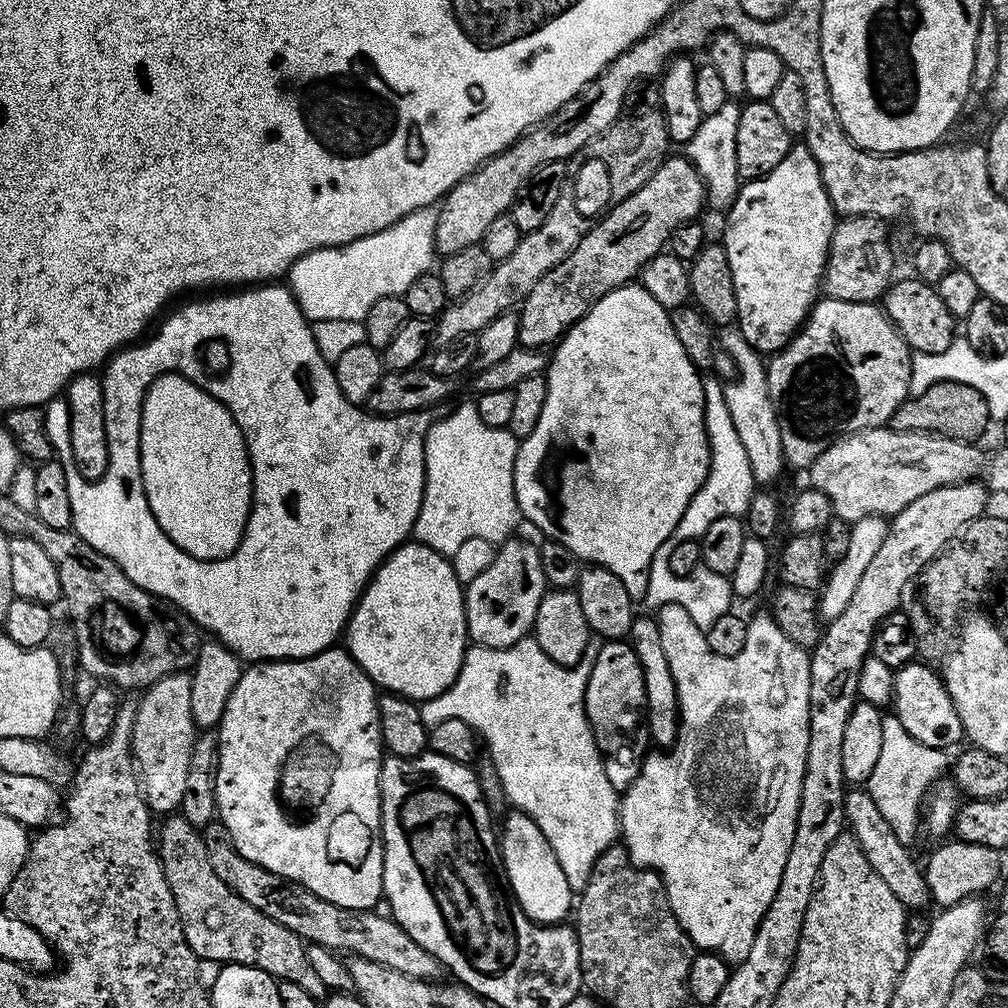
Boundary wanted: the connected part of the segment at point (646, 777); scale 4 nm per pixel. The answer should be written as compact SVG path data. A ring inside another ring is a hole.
M683 604L659 605L654 619L662 634L662 651L666 654L666 662L670 662L670 674L674 674L674 686L678 690L678 706L680 707L680 723L676 729L676 742L667 750L649 751L644 757L638 778L626 789L618 800L620 810L620 831L624 849L628 852L630 862L638 868L649 868L657 872L666 886L666 898L670 902L670 910L674 910L674 918L682 926L682 930L692 939L697 949L715 952L717 956L735 966L750 954L750 946L754 946L754 934L770 906L774 902L774 894L782 882L782 870L786 870L786 858L790 855L790 842L794 842L794 830L798 818L798 806L802 794L802 778L806 770L806 746L810 746L810 662L809 653L799 648L782 632L771 614L751 617L748 620L746 646L733 656L719 656L710 650L704 637L705 629L699 628L686 614Z

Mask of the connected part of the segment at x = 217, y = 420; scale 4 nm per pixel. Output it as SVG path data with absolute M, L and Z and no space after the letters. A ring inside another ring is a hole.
M171 370L163 371L141 399L140 473L147 504L159 528L184 553L199 560L231 556L244 536L252 508L252 466L241 428L226 406L192 380Z

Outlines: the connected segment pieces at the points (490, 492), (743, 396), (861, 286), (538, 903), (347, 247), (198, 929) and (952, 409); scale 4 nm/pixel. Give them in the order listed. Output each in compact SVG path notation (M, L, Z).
M475 403L460 404L449 416L437 419L428 430L424 443L424 497L418 518L412 527L415 543L452 557L454 550L466 538L486 538L503 542L513 535L516 523L521 523L520 507L514 494L514 462L518 451L517 437L507 428L486 426L478 415Z
M724 330L718 338L722 352L733 359L736 364L736 375L723 385L726 410L730 410L730 422L734 422L734 430L738 430L738 439L742 442L742 450L746 450L746 458L750 462L752 477L757 485L772 486L786 469L784 451L782 450L782 434L778 426L778 414L774 410L774 402L768 389L768 369L761 353L746 342L739 330Z
M845 216L837 223L832 230L822 281L823 291L831 299L866 304L879 301L888 291L894 280L892 267L896 264L888 228L878 216Z
M512 810L509 813L504 820L504 829L499 829L498 843L500 863L512 897L535 924L547 926L567 921L574 908L574 893L566 874L562 874L562 866L550 842L546 842L546 834L542 834L538 822L524 812Z
M419 208L417 212L410 213L406 218L402 218L398 222L394 222L386 230L375 232L369 236L358 238L349 244L340 244L336 248L319 248L310 254L306 254L302 258L298 258L292 263L291 268L286 273L287 287L291 288L292 296L298 302L298 306L302 310L302 314L309 322L317 322L316 320L356 320L363 322L366 314L370 310L370 306L374 306L374 302L378 302L378 298L386 298L387 296L403 296L404 292L412 282L420 275L427 273L433 267L432 256L437 255L436 239L434 238L434 230L436 229L436 212L432 208Z
M172 814L158 828L158 859L164 865L164 877L174 894L180 915L179 931L186 947L201 961L217 960L217 965L241 964L275 976L277 981L298 982L306 994L323 1001L326 989L322 978L310 967L306 944L298 934L286 930L274 918L266 918L262 910L254 910L250 902L238 898L210 866L206 842L201 829L195 828L184 816Z
M940 381L930 386L924 394L904 401L892 415L890 426L899 432L933 432L955 440L974 442L990 425L986 398L974 388L956 381Z

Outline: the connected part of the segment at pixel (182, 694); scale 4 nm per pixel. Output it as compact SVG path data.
M175 672L158 682L154 682L141 696L140 704L135 705L136 717L132 731L132 758L136 761L136 771L140 778L140 786L144 789L144 800L153 813L172 814L182 802L182 794L186 794L186 777L190 775L190 754L194 750L194 742L198 729L190 714L190 686L192 677L188 672Z

